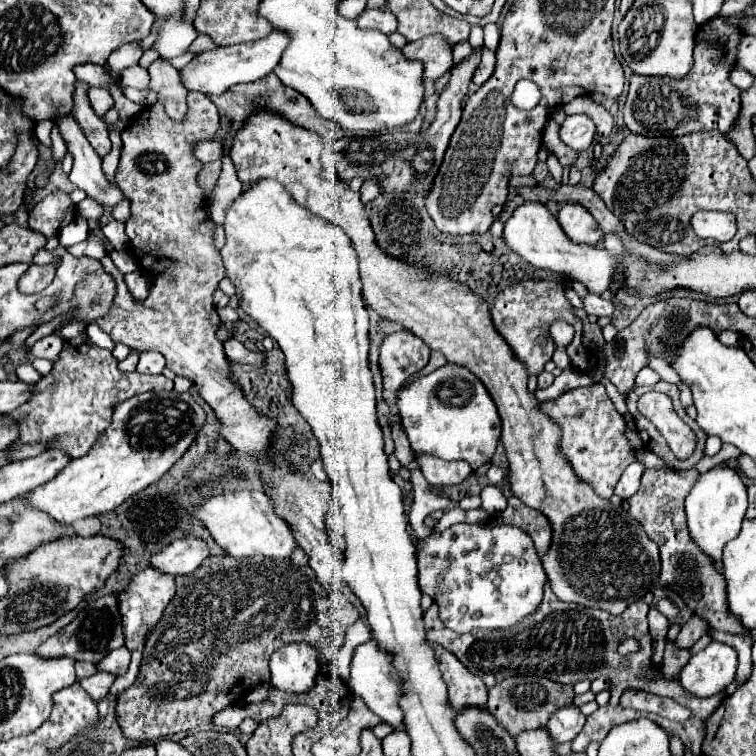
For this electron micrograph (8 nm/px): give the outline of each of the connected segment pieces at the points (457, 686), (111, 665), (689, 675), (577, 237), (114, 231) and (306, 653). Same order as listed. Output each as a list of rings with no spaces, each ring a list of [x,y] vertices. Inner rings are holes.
[[[432,644],[432,650],[436,654],[442,678],[448,686],[448,698],[452,706],[456,706],[458,710],[464,706],[486,706],[488,690],[484,682],[468,672],[460,664],[460,660],[440,644]]]
[[[118,648],[118,650],[110,652],[98,664],[98,670],[108,670],[112,674],[124,674],[128,670],[128,664],[130,664],[130,652],[126,648]]]
[[[710,642],[682,668],[680,682],[696,696],[712,696],[734,680],[736,668],[738,652],[724,642]]]
[[[566,202],[560,208],[558,222],[560,222],[564,234],[568,234],[568,238],[572,238],[572,242],[596,244],[602,240],[602,230],[596,224],[596,220],[592,218],[592,214],[576,202]]]
[[[112,220],[102,228],[102,233],[115,250],[124,249],[126,245],[128,248],[129,239],[126,236],[124,224]]]
[[[306,642],[286,644],[270,656],[270,672],[272,686],[294,694],[308,692],[320,672],[318,650]]]

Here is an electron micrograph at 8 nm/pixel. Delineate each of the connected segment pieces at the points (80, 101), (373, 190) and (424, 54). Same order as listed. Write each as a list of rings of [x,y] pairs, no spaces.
[[[76,82],[76,92],[74,92],[76,106],[72,110],[72,116],[76,118],[78,126],[84,130],[84,136],[88,138],[88,142],[92,144],[96,154],[100,158],[104,158],[112,150],[112,142],[108,138],[106,122],[102,118],[96,118],[96,114],[92,114],[92,106],[88,102],[86,92],[88,92],[88,84]]]
[[[366,180],[366,182],[362,184],[362,188],[360,188],[360,200],[362,200],[364,206],[366,206],[368,202],[372,202],[378,194],[380,194],[380,190],[378,190],[378,186],[376,186],[376,180]]]
[[[440,34],[408,42],[402,52],[410,60],[424,62],[424,80],[436,80],[452,70],[452,46]]]

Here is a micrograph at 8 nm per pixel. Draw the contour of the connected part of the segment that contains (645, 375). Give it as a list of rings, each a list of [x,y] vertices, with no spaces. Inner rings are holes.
[[[644,366],[644,370],[640,370],[640,374],[636,376],[636,386],[654,386],[658,380],[660,376],[652,368]]]

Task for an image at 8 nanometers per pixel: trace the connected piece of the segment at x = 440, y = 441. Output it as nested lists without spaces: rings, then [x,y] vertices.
[[[448,362],[438,370],[434,370],[432,374],[414,380],[400,392],[398,410],[402,416],[402,426],[408,434],[414,452],[436,454],[442,460],[466,460],[472,466],[472,470],[492,460],[500,438],[500,416],[486,386],[480,382],[480,378],[472,376],[468,368]]]

